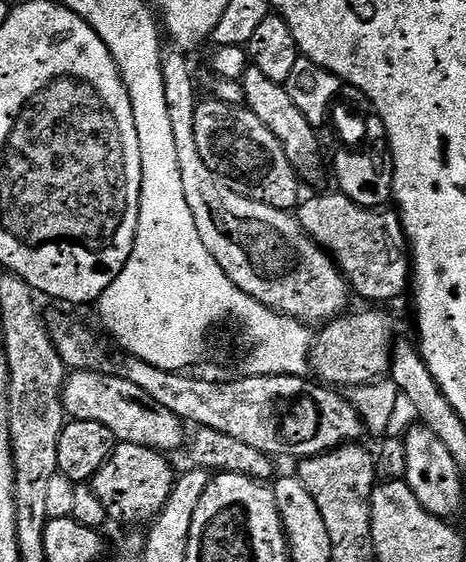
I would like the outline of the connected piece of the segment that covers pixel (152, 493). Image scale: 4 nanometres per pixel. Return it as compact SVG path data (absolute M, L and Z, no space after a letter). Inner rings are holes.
M127 442L111 449L109 460L92 480L92 489L106 510L107 519L149 523L158 517L158 513L166 507L166 501L170 499L176 481L173 468L162 458L165 457L159 451Z

